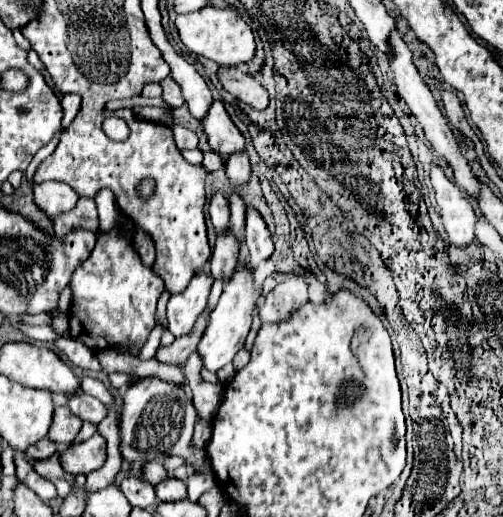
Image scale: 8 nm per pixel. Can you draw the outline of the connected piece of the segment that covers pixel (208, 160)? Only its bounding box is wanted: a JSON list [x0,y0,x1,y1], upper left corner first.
[203,151,225,171]

